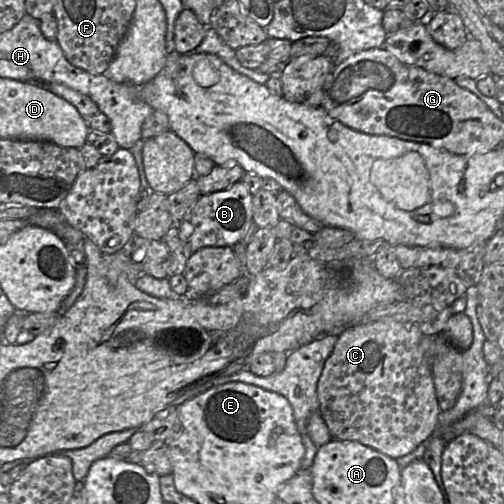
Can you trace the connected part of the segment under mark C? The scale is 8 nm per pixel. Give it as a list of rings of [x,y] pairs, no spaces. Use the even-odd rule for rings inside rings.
[[[394,320],[357,323],[338,335],[317,384],[319,412],[333,438],[358,441],[396,460],[431,437],[441,410],[431,364],[422,353],[423,337],[417,327]]]

